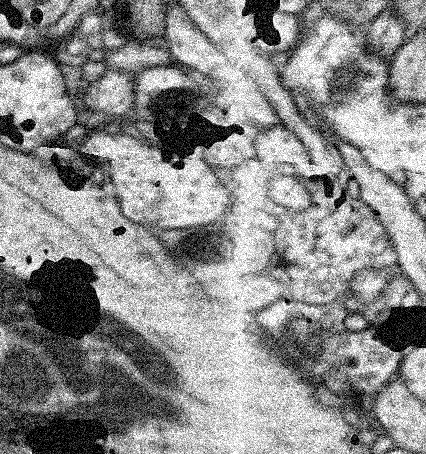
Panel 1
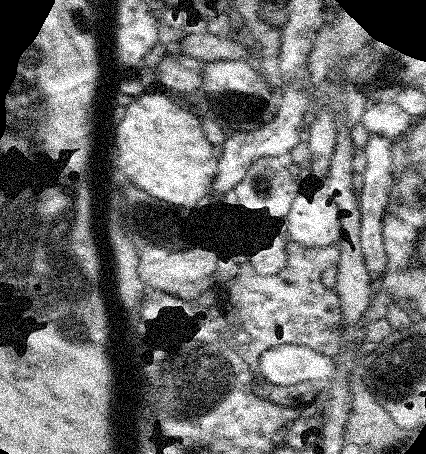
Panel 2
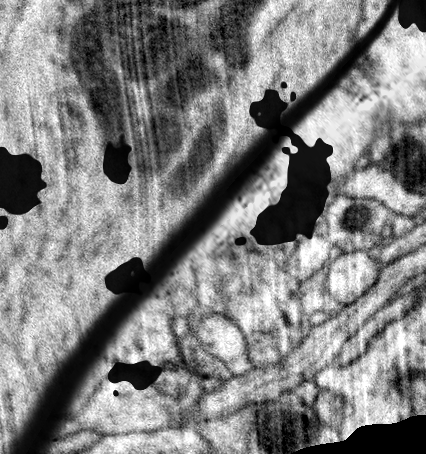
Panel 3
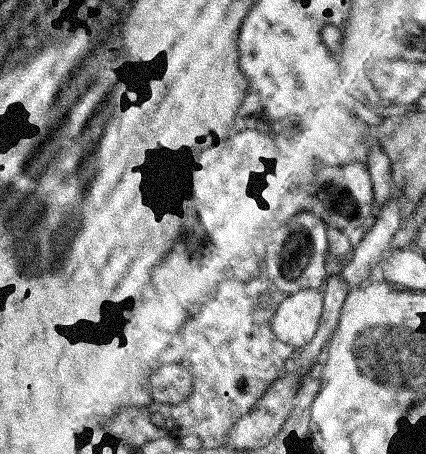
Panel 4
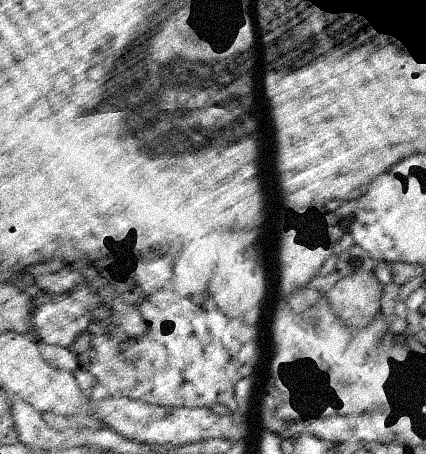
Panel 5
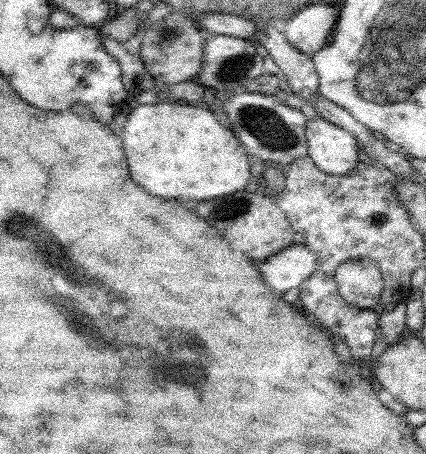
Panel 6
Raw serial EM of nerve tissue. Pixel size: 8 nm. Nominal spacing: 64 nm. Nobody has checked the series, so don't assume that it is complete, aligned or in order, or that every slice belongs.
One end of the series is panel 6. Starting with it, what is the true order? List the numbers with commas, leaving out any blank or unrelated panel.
6, 4, 5, 1, 3, 2

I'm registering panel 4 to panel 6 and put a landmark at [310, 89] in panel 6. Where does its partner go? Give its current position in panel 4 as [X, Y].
[345, 283]

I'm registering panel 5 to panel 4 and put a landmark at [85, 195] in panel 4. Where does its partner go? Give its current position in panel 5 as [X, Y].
[231, 133]

